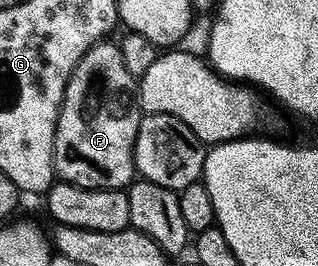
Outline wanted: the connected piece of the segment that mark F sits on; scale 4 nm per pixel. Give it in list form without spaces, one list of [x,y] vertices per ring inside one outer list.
[[[105,38],[100,40],[74,66],[64,88],[64,101],[60,104],[60,117],[56,123],[54,154],[52,167],[55,175],[63,183],[76,184],[80,188],[127,189],[137,175],[136,171],[136,135],[140,125],[141,110],[138,99],[137,77],[126,70],[126,61],[122,58],[119,43]]]

